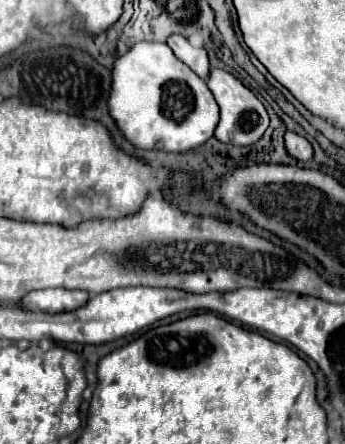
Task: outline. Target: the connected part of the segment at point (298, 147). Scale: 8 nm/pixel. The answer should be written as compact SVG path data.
M291 131L285 133L285 149L297 161L309 161L313 157L311 143L305 137L301 137L297 133L291 133Z

